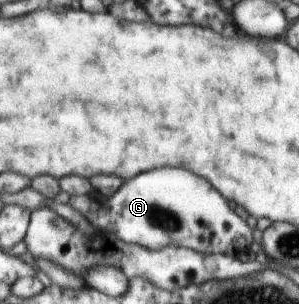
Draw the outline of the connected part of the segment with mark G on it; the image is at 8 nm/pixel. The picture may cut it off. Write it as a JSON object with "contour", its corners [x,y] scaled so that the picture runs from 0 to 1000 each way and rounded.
{"contour":[[[542,553],[542,566],[488,566],[488,579],[455,579],[408,612],[408,632],[388,632],[368,651],[334,651],[321,638],[237,648],[234,678],[264,694],[334,766],[381,760],[425,799],[472,803],[488,816],[548,816],[555,803],[622,809],[649,829],[689,836],[729,832],[796,845],[843,796],[843,763],[809,717],[796,717],[756,658],[676,586],[622,566],[609,553]]]}

